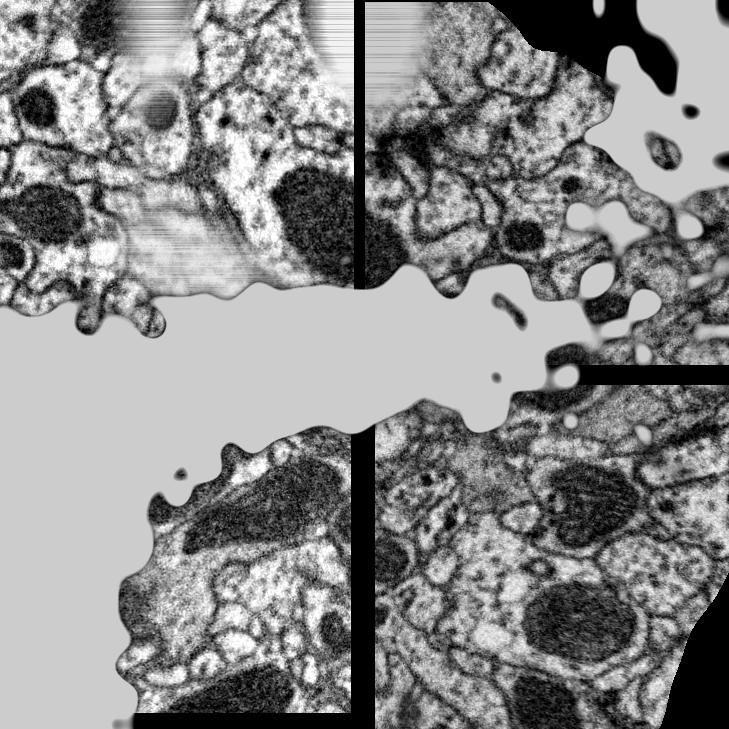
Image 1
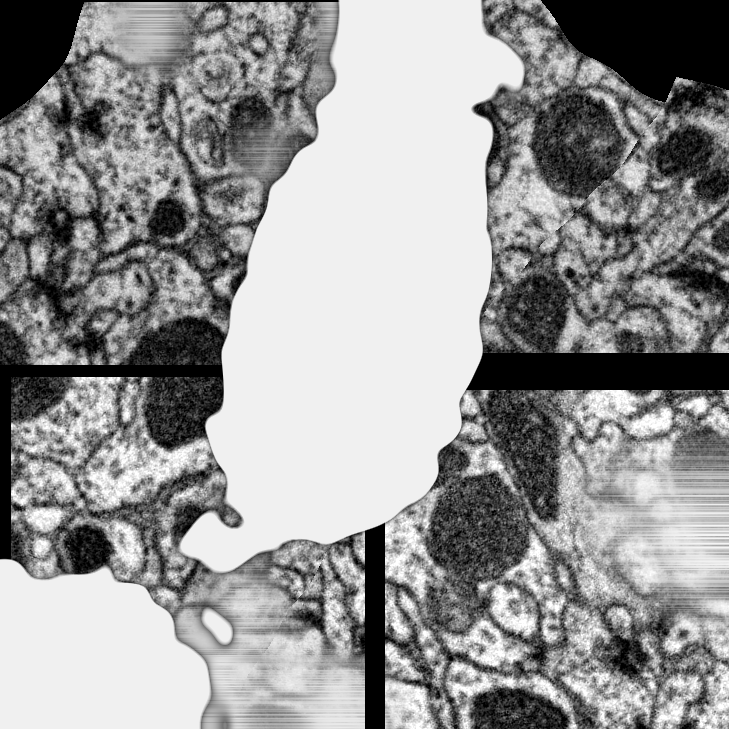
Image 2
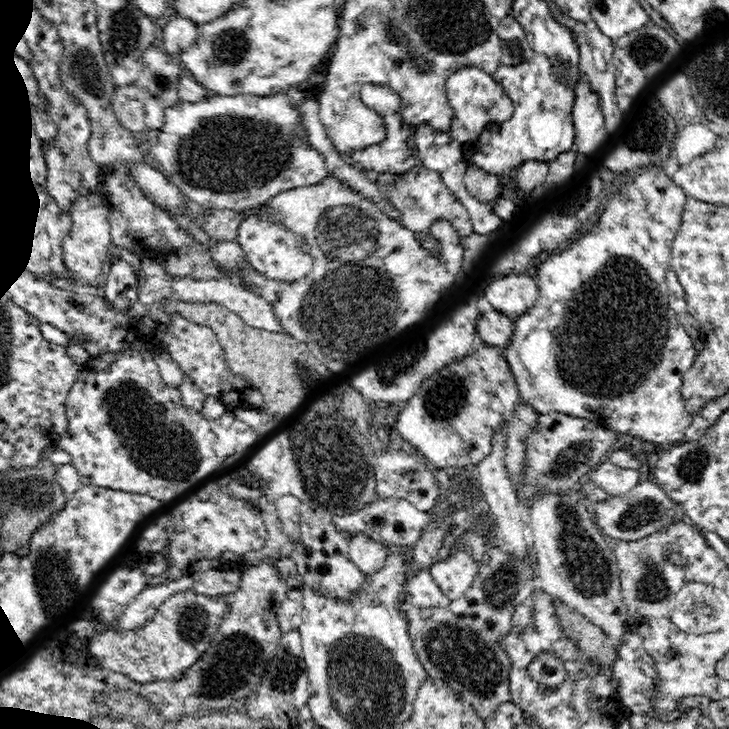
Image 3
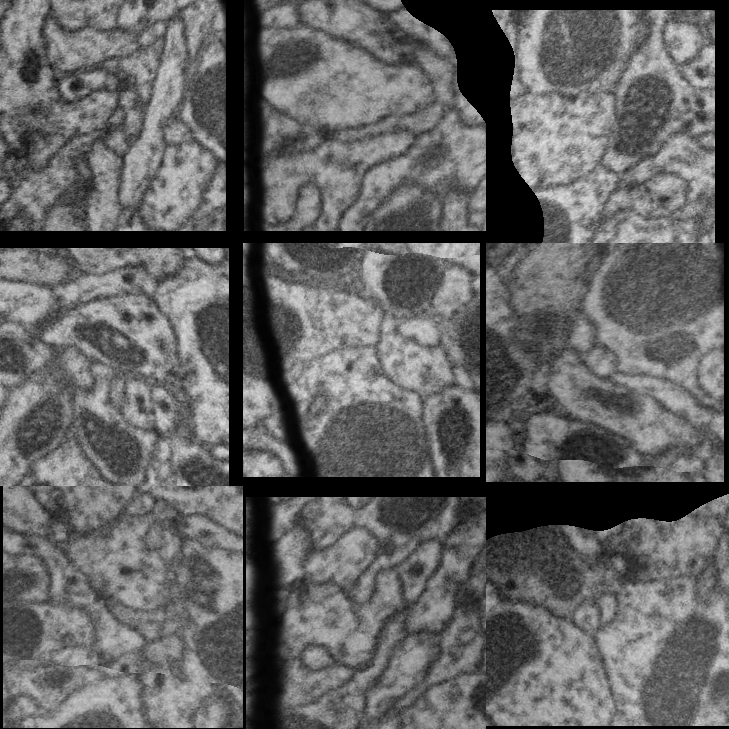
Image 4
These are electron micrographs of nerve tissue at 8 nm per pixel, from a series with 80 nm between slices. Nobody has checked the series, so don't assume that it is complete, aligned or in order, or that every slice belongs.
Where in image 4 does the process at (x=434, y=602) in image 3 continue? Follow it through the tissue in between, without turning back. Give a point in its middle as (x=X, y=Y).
(x=683, y=40)

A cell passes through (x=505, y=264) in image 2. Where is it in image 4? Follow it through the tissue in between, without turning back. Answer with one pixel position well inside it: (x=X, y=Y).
(x=209, y=720)

